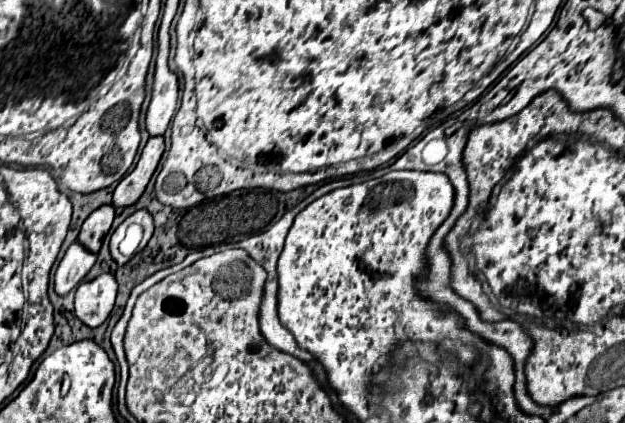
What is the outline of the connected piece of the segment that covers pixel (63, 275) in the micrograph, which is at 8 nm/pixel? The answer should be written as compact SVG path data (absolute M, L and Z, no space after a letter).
M73 242L55 272L55 292L59 296L65 296L67 292L71 292L85 278L85 274L93 268L95 260L97 260L95 254L91 254L89 250Z

